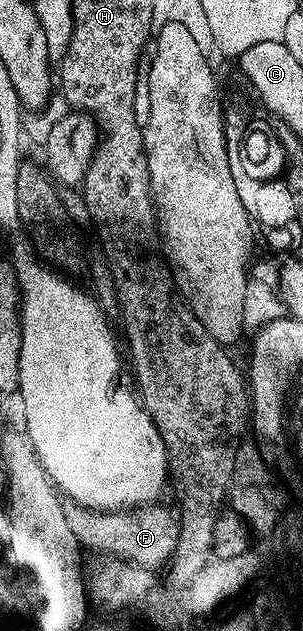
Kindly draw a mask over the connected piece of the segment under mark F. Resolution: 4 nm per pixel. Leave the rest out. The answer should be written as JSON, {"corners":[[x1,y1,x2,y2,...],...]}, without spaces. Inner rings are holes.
{"corners":[[161,504,144,510,122,510,120,512,95,512,91,508,67,506,64,507,64,512,69,530,77,538,80,547,89,548,93,550,92,552,99,554,120,556,133,564,152,570,157,570,161,564,166,565,170,561,176,550,177,538,180,536,178,517,172,511,170,513,161,507]]}

